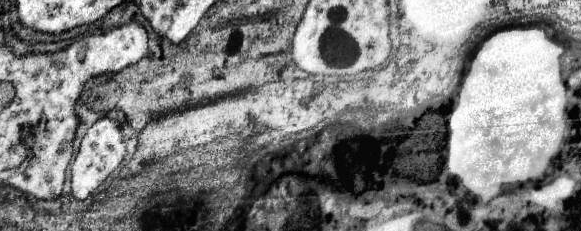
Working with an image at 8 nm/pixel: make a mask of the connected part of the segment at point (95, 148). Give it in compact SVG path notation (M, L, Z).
M100 118L90 130L88 134L82 138L80 142L80 150L76 154L76 158L72 160L72 194L78 200L84 200L88 194L92 194L106 178L108 174L122 162L126 154L118 124L110 118Z

